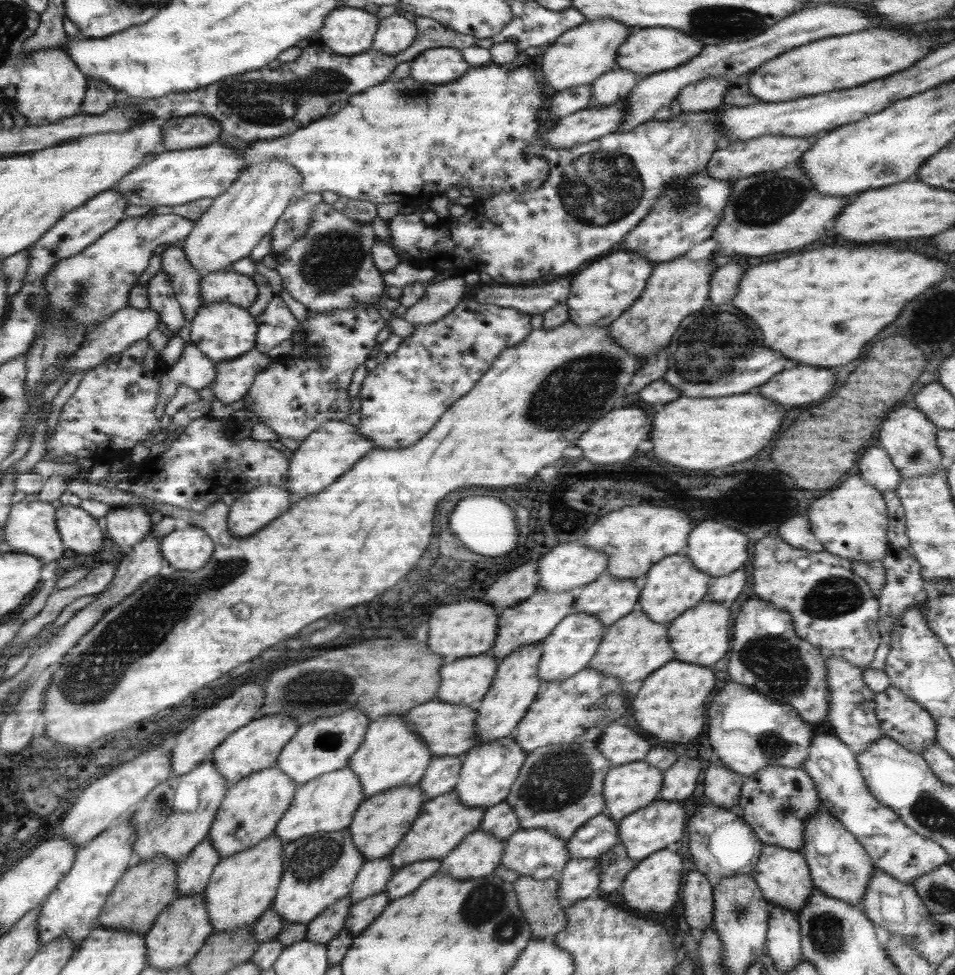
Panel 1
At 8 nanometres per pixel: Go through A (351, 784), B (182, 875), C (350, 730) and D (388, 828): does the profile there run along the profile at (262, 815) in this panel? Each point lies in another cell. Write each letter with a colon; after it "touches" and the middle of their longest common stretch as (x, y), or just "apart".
A: touches (285, 809)
B: touches (213, 847)
C: touches (286, 774)
D: apart

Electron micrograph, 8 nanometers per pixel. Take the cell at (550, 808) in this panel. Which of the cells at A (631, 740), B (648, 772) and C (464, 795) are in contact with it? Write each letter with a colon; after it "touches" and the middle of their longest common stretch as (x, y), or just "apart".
A: touches (602, 755)
B: touches (601, 790)
C: touches (515, 777)

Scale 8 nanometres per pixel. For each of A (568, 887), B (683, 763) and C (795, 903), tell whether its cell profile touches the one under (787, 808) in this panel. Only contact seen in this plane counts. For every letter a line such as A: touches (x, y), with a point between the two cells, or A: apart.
A: apart
B: apart
C: touches (781, 847)

